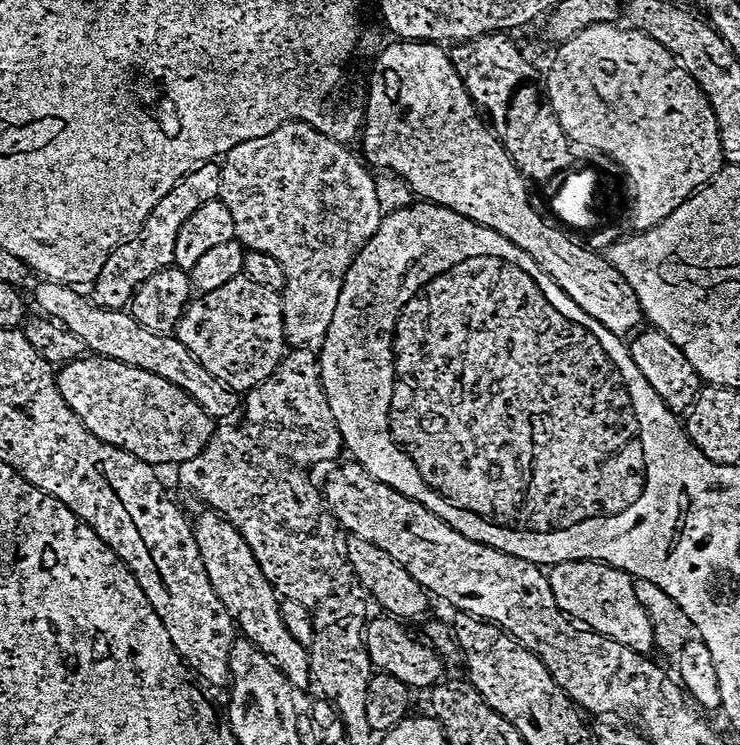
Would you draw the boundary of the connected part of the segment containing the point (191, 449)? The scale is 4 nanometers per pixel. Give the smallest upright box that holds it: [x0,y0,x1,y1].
[56,354,214,466]

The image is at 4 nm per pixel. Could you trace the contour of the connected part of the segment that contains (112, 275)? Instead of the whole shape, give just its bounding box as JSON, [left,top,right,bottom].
[90,162,220,309]

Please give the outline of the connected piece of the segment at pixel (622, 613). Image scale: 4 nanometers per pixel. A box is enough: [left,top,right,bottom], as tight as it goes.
[546,560,656,654]

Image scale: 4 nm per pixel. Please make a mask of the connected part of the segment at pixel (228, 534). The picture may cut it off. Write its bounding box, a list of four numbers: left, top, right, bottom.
[194,510,310,690]

